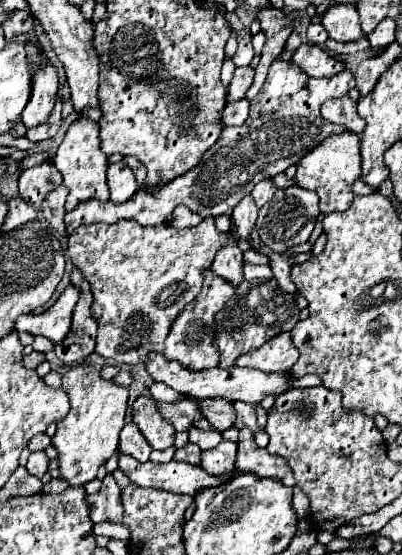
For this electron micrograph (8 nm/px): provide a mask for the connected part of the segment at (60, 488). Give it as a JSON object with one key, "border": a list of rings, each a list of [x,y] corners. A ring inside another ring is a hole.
{"border":[[[52,479],[49,483],[45,484],[42,492],[45,494],[59,494],[65,491],[68,487],[70,487],[64,480],[62,479]]]}

